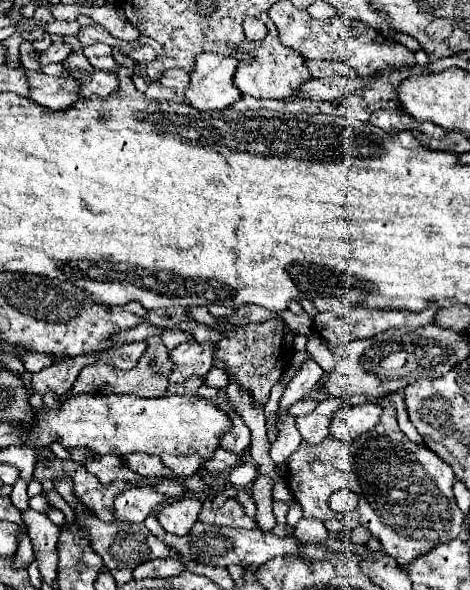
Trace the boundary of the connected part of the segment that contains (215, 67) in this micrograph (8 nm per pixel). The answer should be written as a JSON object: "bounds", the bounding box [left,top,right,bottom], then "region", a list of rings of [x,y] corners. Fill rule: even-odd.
{"bounds":[187,47,253,111],"region":[[[233,47],[231,55],[219,55],[219,53],[199,53],[195,59],[195,71],[191,73],[191,85],[187,87],[187,99],[195,109],[203,111],[219,111],[235,101],[241,99],[241,91],[233,83],[233,75],[241,61],[251,61],[253,55],[249,51],[243,51],[243,47]]]}

